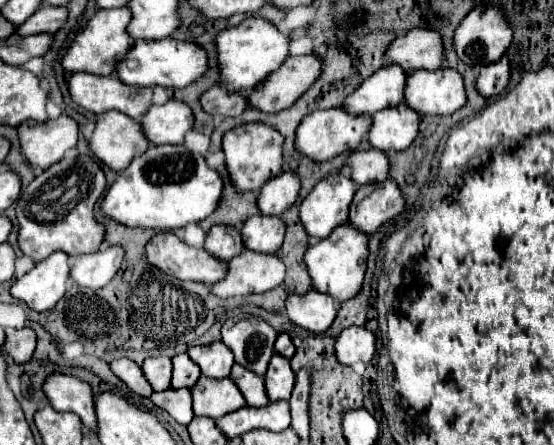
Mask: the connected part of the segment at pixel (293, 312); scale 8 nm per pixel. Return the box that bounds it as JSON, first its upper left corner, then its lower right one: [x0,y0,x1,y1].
[285,290,337,334]

